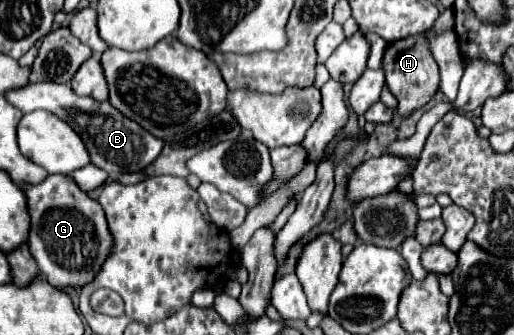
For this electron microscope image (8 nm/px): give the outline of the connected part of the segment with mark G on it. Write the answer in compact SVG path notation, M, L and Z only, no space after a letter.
M48 175L38 185L24 185L22 187L28 197L28 209L32 217L30 227L30 239L28 247L32 257L38 261L38 267L46 281L52 287L84 287L96 279L96 273L100 273L104 261L112 253L112 233L108 233L108 223L104 217L104 211L98 201L90 199L70 177L66 175Z

